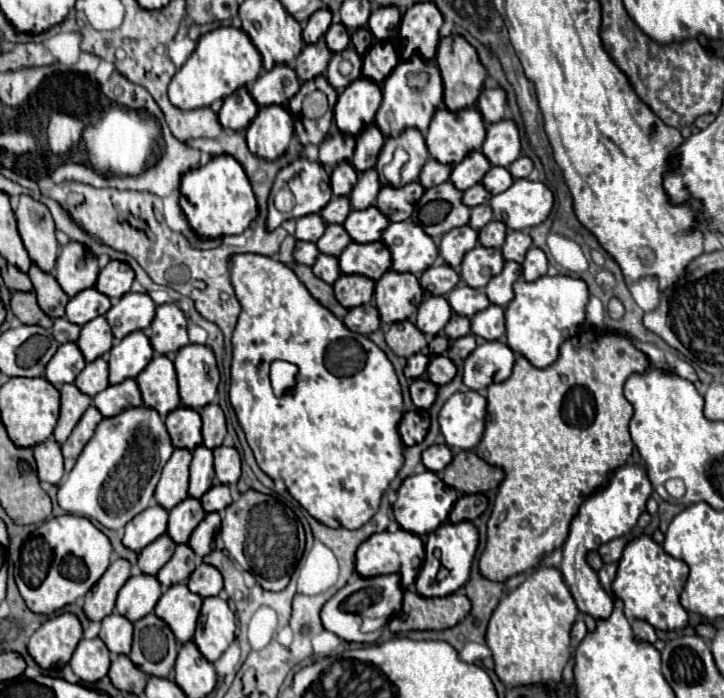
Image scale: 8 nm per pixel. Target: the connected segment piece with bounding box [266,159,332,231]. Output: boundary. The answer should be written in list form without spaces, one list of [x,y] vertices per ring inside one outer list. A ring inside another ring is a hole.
[[[296,159],[294,163],[286,165],[284,169],[280,169],[276,181],[274,181],[274,187],[270,191],[270,201],[268,201],[268,219],[266,219],[266,229],[268,231],[274,231],[276,227],[280,227],[286,219],[298,219],[298,217],[306,217],[306,215],[312,215],[312,213],[320,213],[322,207],[332,199],[332,189],[330,189],[330,177],[328,173],[324,171],[324,167],[316,161],[316,163],[310,163],[306,159]],[[282,187],[288,187],[294,197],[296,197],[296,205],[290,213],[280,213],[276,207],[274,207],[274,195],[282,189]]]

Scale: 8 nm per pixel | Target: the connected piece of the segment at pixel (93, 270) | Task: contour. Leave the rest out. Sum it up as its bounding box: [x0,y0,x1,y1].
[56,243,98,297]

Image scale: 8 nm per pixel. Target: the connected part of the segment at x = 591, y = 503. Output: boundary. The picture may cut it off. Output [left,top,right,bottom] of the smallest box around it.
[560,463,652,621]

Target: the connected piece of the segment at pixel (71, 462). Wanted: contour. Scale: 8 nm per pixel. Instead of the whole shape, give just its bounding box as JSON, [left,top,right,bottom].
[62,405,102,473]

